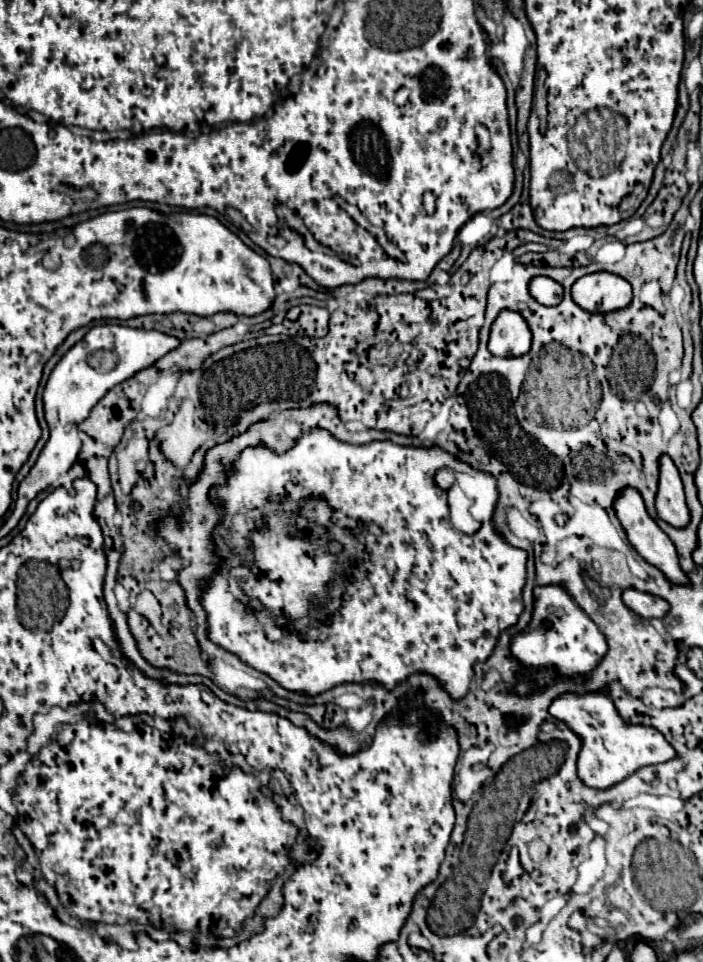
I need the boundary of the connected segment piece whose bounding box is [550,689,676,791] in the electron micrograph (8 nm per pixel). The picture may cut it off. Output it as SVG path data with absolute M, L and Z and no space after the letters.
M606 689L584 695L566 693L550 705L550 713L556 719L564 721L584 741L578 757L578 777L586 787L602 791L624 781L628 775L644 765L656 765L676 757L674 747L656 729L624 723L624 719L612 705Z

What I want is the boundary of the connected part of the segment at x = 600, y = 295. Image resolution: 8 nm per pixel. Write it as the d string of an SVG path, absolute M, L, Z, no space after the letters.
M592 273L572 285L572 299L588 313L610 313L624 309L632 301L632 287L614 273Z

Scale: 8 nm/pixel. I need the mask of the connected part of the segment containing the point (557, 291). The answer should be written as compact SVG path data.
M534 277L530 281L530 295L542 305L558 305L562 301L562 285L550 277Z

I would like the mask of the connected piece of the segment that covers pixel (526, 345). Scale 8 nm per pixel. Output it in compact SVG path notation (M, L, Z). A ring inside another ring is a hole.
M502 311L490 329L488 349L498 357L522 357L530 351L532 333L516 311Z

